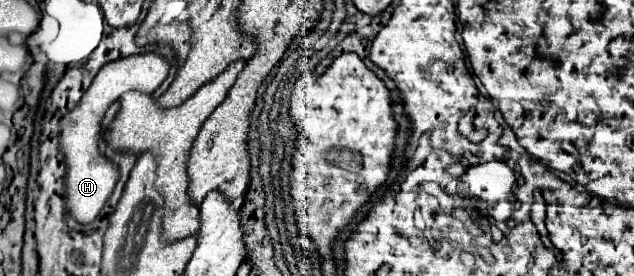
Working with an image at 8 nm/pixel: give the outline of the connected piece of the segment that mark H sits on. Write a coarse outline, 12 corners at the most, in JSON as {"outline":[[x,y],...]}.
{"outline":[[158,52],[102,66],[62,118],[70,214],[92,222],[120,170],[98,150],[106,110],[128,90],[156,90]]}

